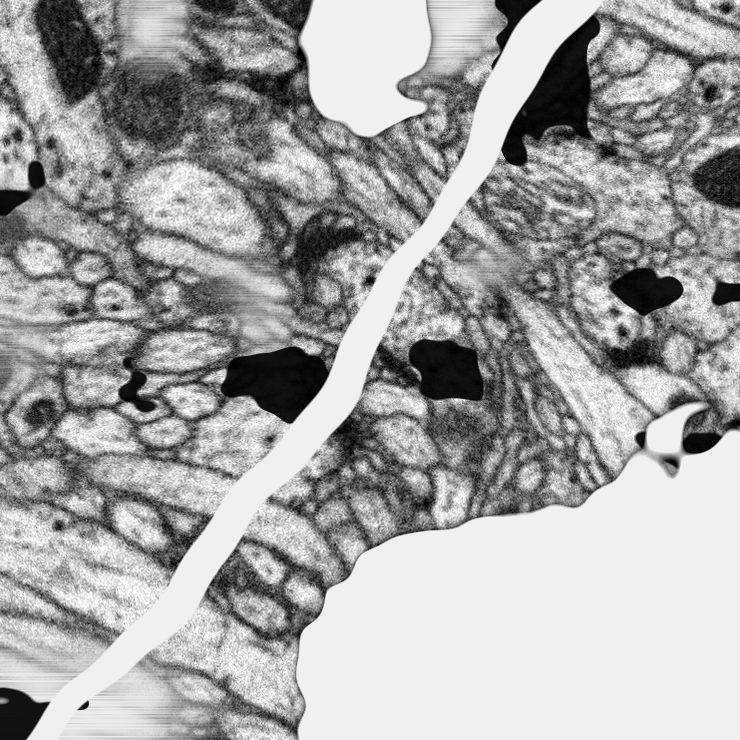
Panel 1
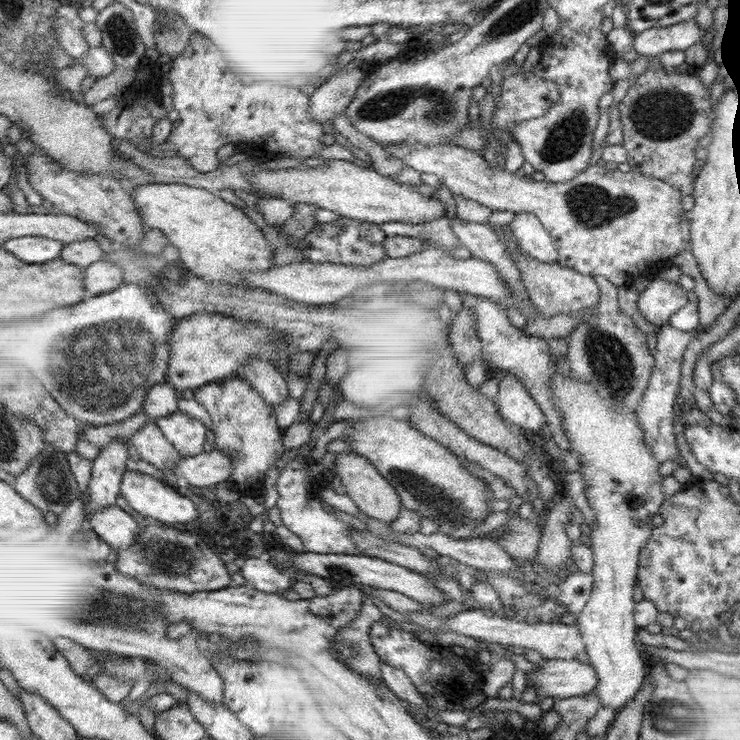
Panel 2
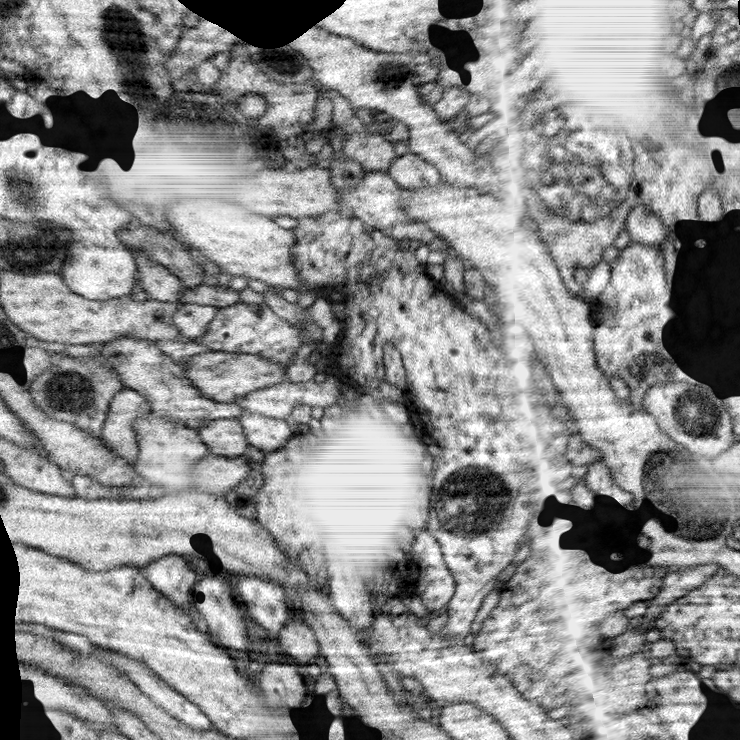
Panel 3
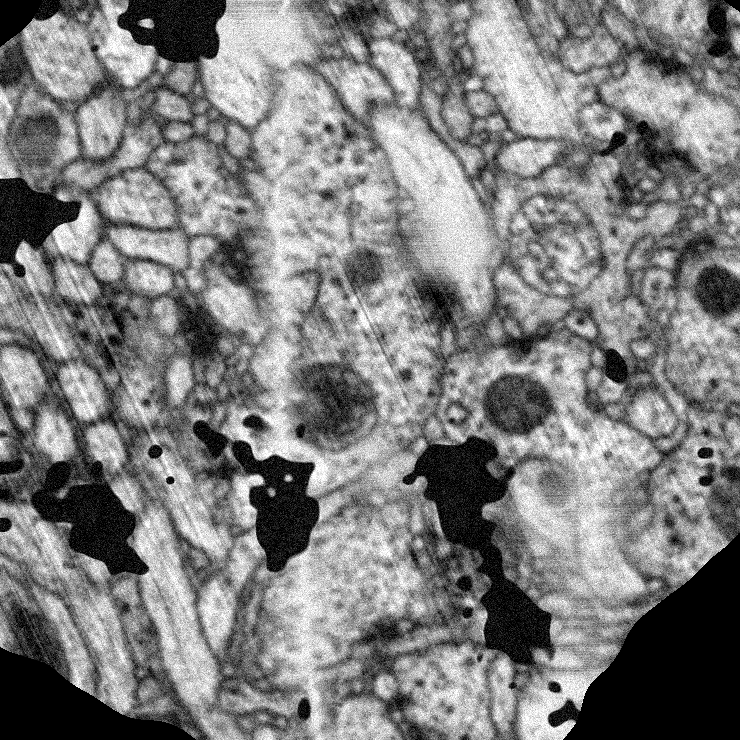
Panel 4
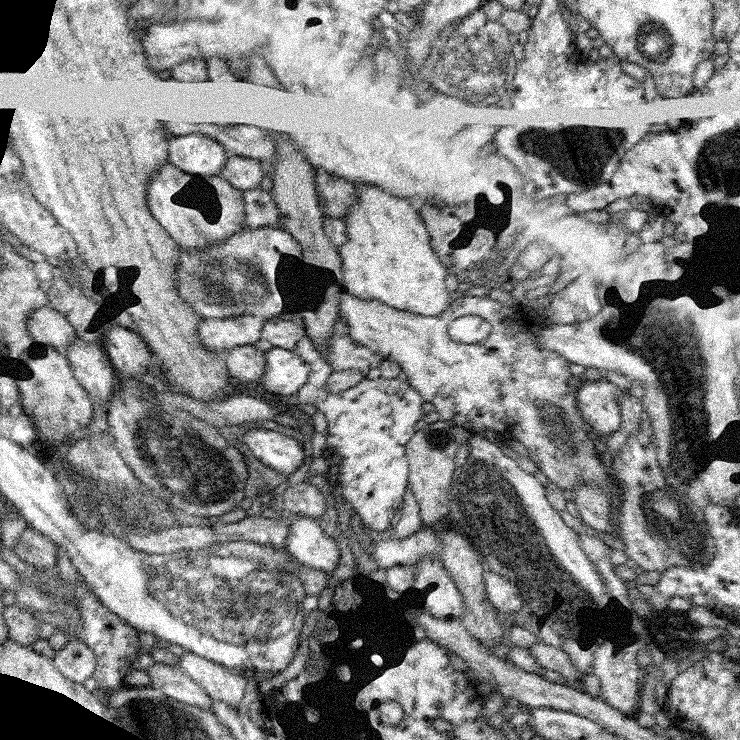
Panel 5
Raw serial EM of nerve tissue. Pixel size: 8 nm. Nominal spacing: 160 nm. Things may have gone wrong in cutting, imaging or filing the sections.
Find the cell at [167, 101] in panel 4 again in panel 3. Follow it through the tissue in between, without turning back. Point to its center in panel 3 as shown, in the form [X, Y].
[222, 297]

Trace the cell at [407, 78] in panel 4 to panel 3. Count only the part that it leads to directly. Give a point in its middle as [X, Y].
[413, 172]

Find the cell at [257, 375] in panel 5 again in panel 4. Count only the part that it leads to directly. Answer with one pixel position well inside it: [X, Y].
[107, 265]

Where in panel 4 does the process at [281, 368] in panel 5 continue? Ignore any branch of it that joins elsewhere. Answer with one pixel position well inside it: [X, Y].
[150, 280]

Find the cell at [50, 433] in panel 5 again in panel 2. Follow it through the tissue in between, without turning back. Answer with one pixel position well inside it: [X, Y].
[17, 522]

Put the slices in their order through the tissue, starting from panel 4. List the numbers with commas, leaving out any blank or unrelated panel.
4, 3, 1, 2, 5

